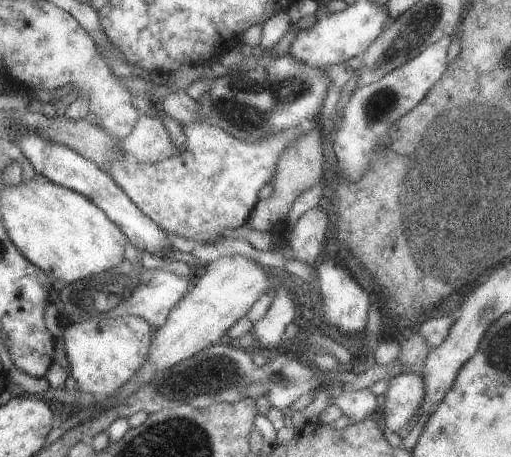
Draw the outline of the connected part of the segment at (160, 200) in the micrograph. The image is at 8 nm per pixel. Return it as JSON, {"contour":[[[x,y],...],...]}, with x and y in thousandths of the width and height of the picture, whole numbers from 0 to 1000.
{"contour":[[[362,199],[333,204],[301,223],[311,247],[360,276],[364,326],[307,357],[227,348],[207,381],[254,442],[313,501],[384,530],[431,516],[436,501],[472,497],[505,444],[507,416],[534,389],[550,337],[585,300],[620,274],[618,260],[481,311],[386,256],[386,232]]]}

